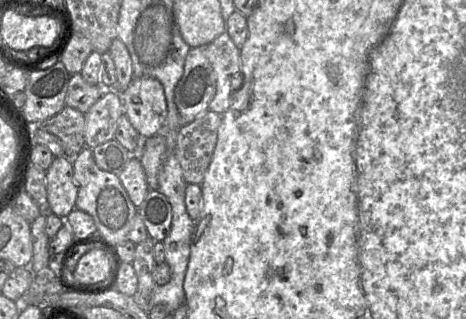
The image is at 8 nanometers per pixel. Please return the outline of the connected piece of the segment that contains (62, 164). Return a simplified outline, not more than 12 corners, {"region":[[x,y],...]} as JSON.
{"region":[[72,159],[45,172],[48,212],[66,218],[77,198]]}

